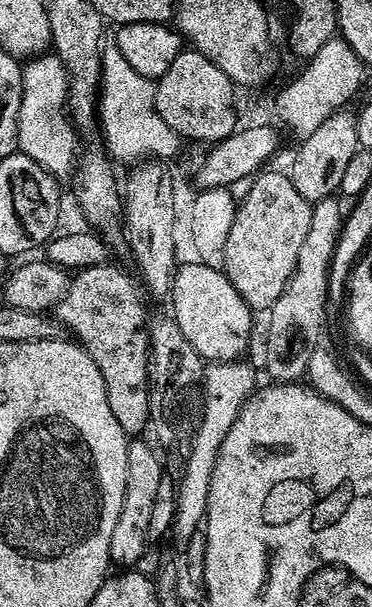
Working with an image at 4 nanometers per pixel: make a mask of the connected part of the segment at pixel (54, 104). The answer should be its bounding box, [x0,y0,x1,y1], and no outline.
[17,55,77,179]

